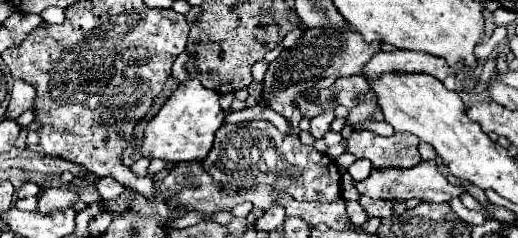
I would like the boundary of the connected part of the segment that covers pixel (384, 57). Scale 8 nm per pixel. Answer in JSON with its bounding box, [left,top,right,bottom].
[362,50,460,82]

